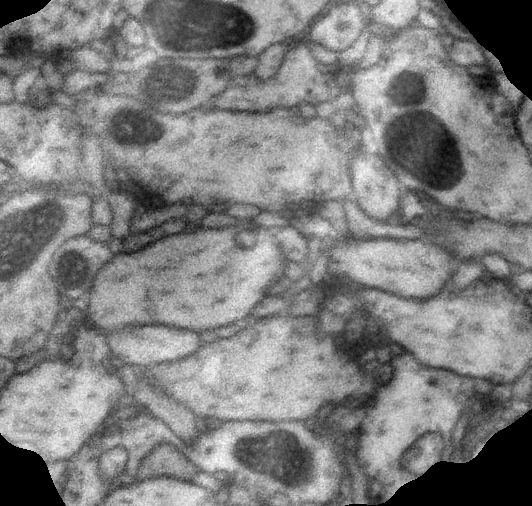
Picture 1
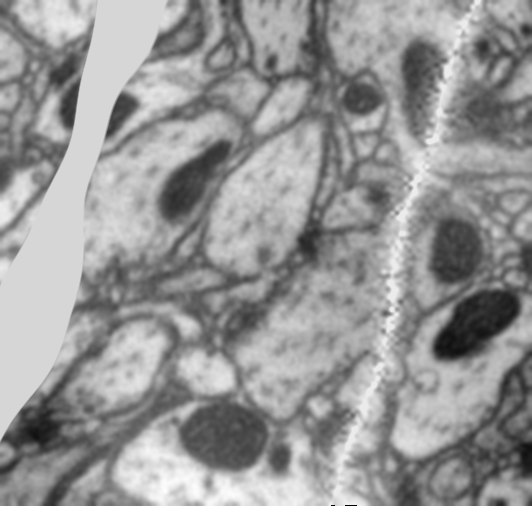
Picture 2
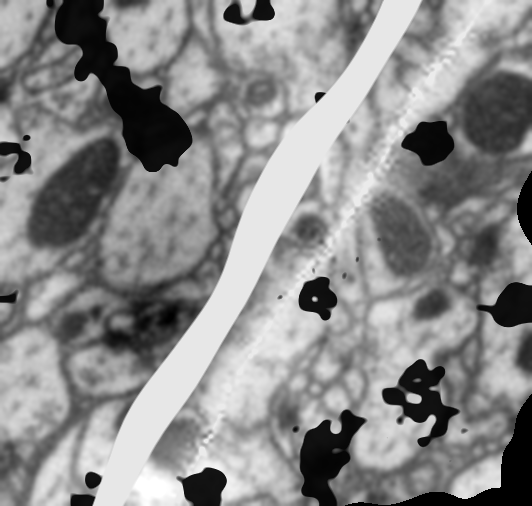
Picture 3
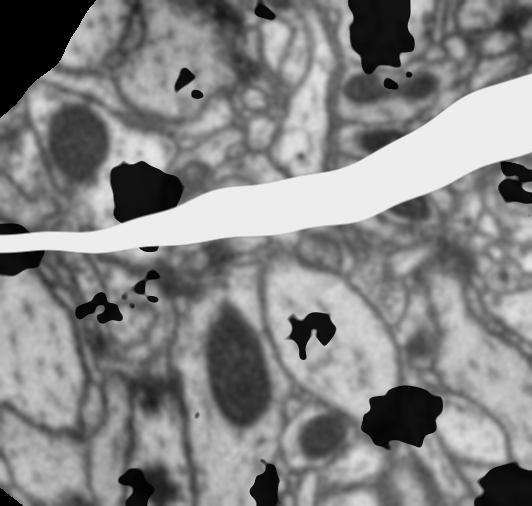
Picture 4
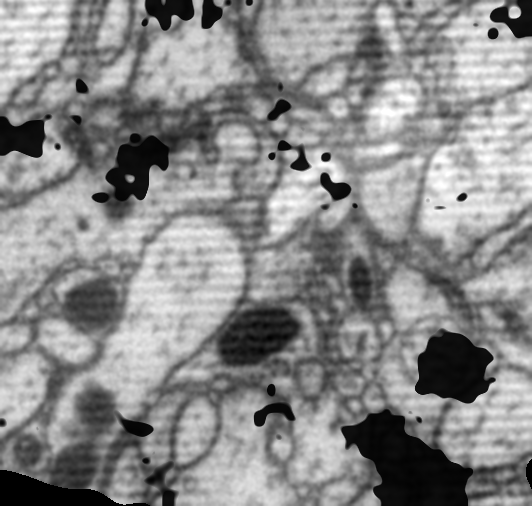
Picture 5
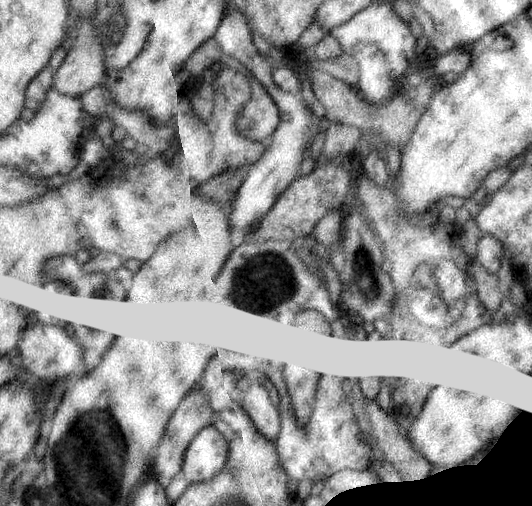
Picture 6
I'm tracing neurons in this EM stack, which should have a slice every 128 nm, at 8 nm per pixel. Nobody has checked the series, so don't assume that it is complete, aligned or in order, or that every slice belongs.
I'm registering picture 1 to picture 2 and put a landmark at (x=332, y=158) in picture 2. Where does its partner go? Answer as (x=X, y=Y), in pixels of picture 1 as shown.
(x=140, y=250)

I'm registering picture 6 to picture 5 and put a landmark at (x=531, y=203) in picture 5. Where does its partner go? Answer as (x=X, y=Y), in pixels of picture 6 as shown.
(x=527, y=132)

